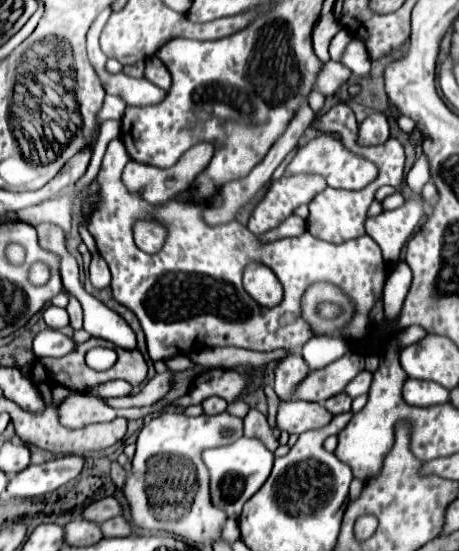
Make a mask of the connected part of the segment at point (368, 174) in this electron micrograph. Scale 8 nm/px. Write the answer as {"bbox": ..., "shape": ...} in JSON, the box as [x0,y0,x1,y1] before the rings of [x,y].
{"bbox":[285,134,377,190],"shape":[[[323,134],[315,140],[311,140],[309,144],[301,146],[297,156],[291,160],[291,164],[285,170],[285,176],[293,176],[293,174],[321,174],[327,178],[327,184],[333,188],[347,188],[347,190],[361,190],[365,188],[371,180],[375,180],[377,176],[377,166],[371,162],[365,162],[363,158],[349,154],[347,148],[343,148],[343,144],[329,134]]]}

